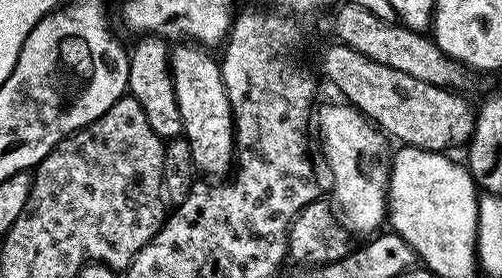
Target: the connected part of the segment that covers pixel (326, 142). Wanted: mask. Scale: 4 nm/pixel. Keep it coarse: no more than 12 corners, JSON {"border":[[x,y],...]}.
{"border":[[356,106],[315,114],[332,201],[354,231],[387,218],[391,142]]}

